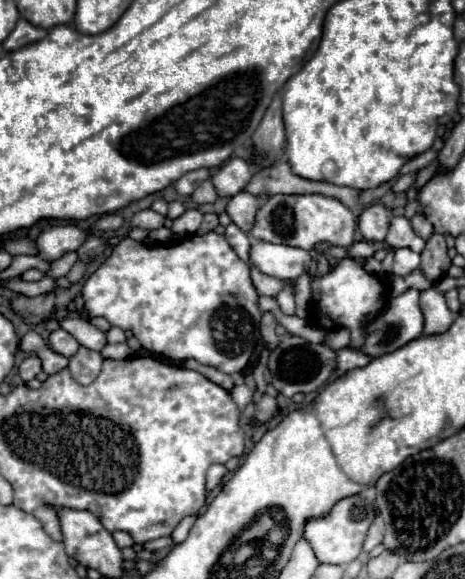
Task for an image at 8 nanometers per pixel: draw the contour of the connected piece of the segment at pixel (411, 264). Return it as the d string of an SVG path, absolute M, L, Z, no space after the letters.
M399 248L395 250L395 258L393 258L393 274L397 276L407 276L409 272L419 268L419 254L415 254L409 248Z

